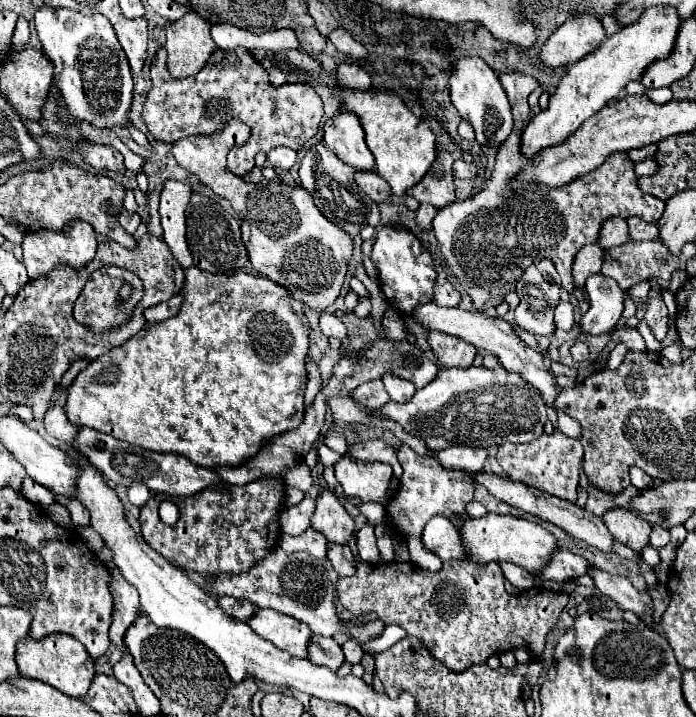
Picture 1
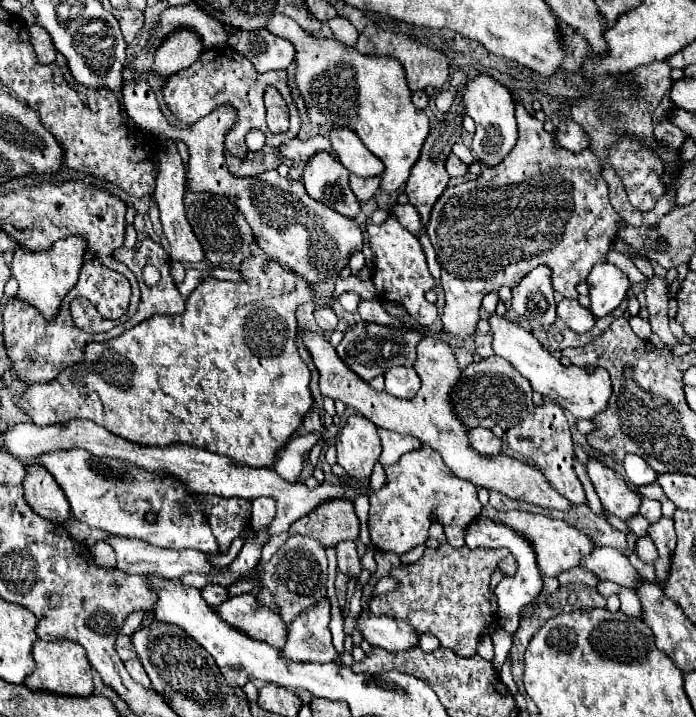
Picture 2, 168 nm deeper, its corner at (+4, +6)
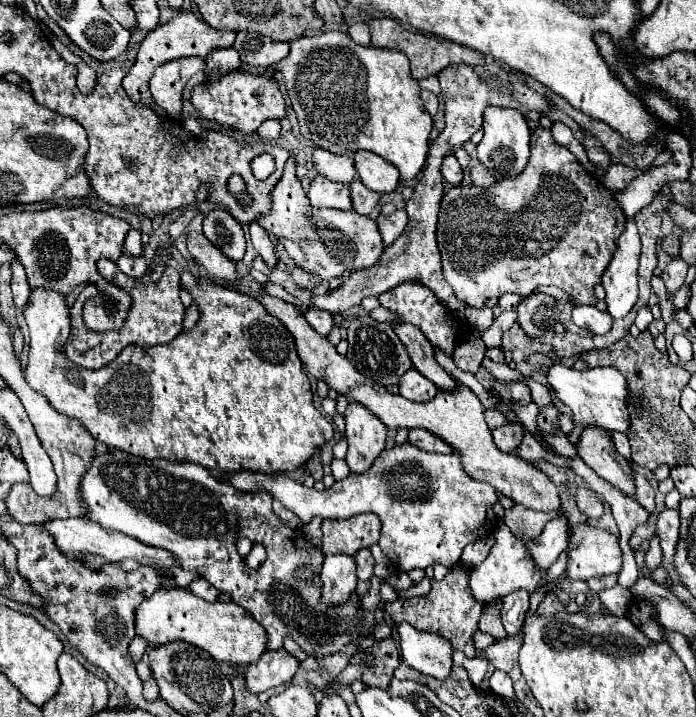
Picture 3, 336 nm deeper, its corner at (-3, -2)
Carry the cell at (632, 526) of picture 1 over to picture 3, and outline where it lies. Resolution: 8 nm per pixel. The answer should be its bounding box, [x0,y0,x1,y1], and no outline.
[577,427,635,497]

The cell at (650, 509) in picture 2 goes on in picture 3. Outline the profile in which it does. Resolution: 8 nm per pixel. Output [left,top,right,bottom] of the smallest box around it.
[633,473,655,513]

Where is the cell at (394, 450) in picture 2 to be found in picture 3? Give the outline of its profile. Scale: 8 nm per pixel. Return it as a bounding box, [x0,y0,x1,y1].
[407,429,453,453]

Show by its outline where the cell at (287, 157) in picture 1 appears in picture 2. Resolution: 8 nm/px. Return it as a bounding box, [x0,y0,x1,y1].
[280,135,334,161]

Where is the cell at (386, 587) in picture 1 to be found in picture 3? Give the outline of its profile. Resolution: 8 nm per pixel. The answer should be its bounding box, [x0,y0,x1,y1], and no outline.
[383,565,485,657]

